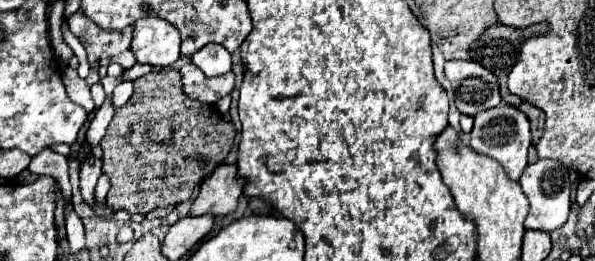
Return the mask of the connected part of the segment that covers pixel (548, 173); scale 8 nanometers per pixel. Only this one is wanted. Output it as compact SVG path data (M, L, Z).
M538 160L536 164L528 164L524 174L520 176L520 186L530 200L530 212L524 222L526 230L542 230L552 232L560 228L570 214L570 178L568 170L556 160Z

